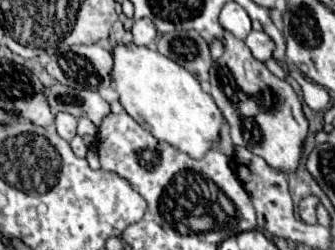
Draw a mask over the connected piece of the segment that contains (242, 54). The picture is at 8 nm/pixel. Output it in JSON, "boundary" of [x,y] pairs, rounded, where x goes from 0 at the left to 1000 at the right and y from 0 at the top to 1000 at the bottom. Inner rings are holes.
{"boundary":[[[672,128],[672,216],[642,240],[630,304],[630,384],[672,480],[690,496],[696,576],[731,584],[791,632],[791,648],[845,688],[875,688],[899,632],[899,576],[916,536],[916,480],[899,440],[899,392],[857,320],[827,312],[803,272],[761,240],[725,160]]]}

